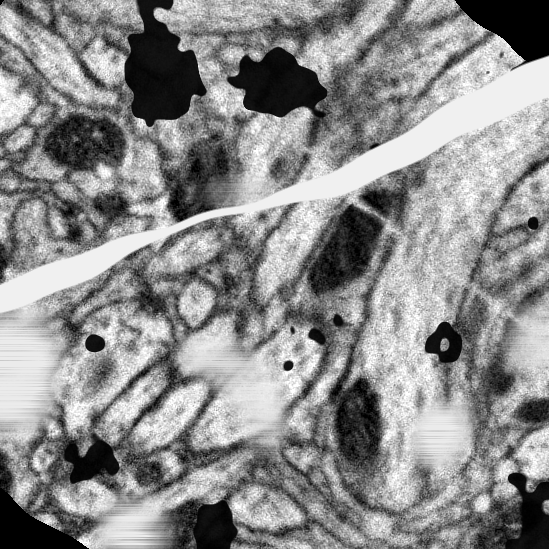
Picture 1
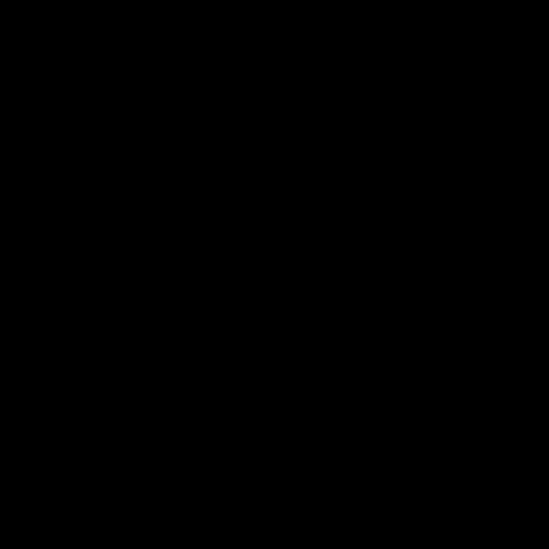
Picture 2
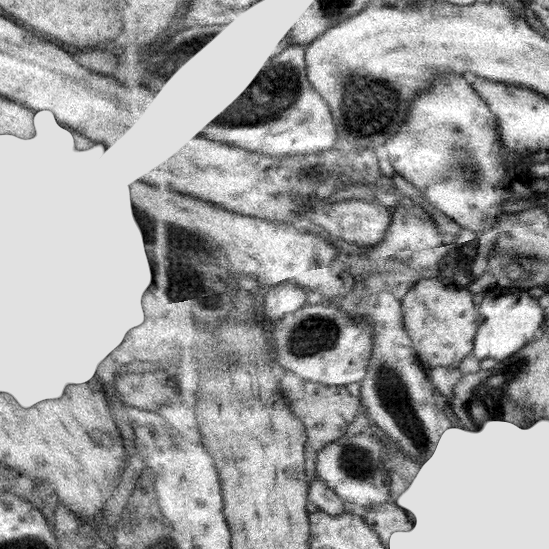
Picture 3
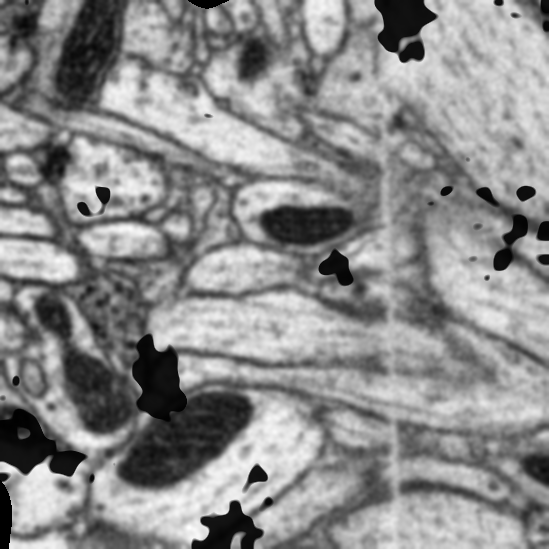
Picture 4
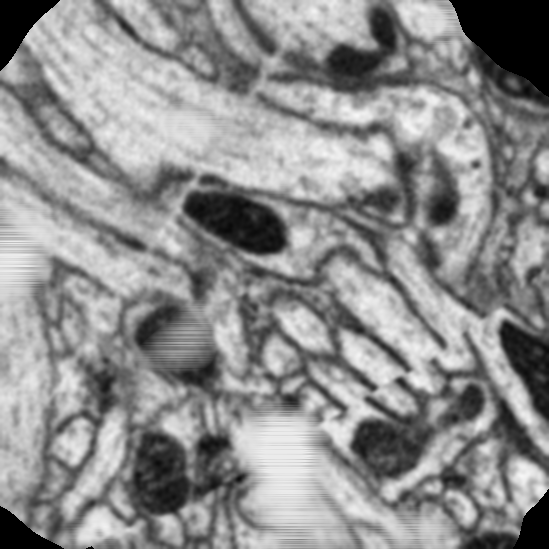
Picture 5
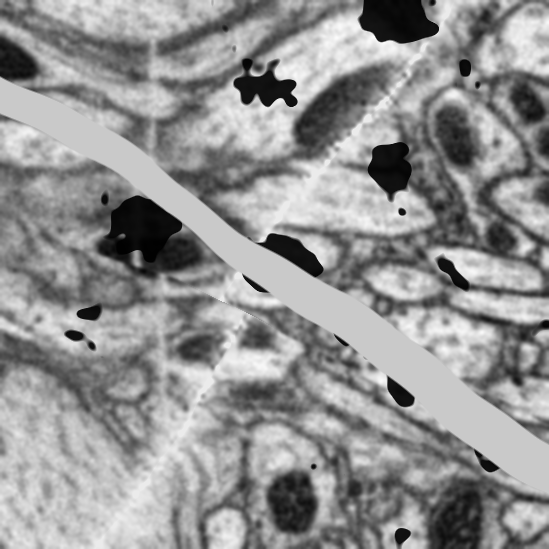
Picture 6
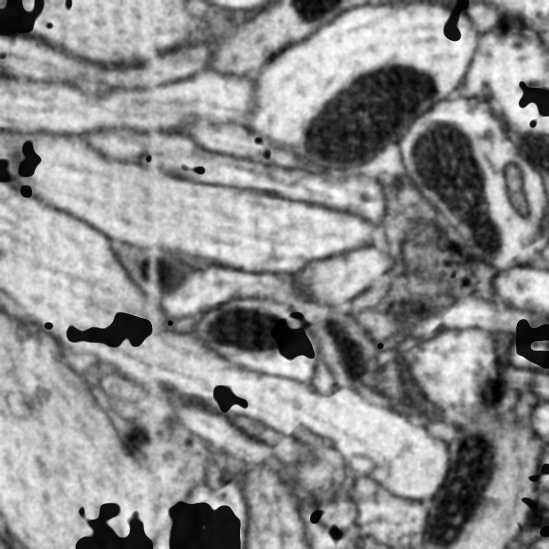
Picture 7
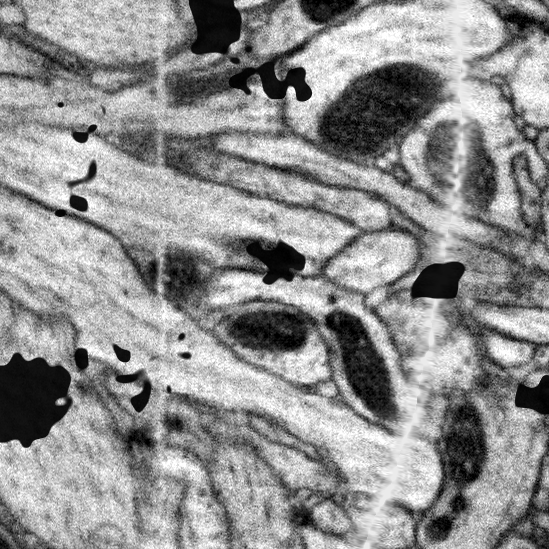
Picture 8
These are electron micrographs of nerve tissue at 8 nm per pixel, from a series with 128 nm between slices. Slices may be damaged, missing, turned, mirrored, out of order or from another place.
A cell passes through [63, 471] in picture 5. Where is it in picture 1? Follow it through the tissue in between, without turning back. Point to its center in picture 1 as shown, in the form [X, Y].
[77, 36]

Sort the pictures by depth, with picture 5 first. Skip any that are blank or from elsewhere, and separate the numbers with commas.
5, 1, 6, 4, 7, 8, 3

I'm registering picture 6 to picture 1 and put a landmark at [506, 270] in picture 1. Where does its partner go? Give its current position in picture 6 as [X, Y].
[120, 91]

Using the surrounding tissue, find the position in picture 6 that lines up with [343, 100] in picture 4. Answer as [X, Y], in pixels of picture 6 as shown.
[208, 458]

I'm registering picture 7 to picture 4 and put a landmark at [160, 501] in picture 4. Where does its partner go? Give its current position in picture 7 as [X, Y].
[389, 58]

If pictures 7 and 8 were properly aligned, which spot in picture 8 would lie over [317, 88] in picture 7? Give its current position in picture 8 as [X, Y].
[324, 87]

